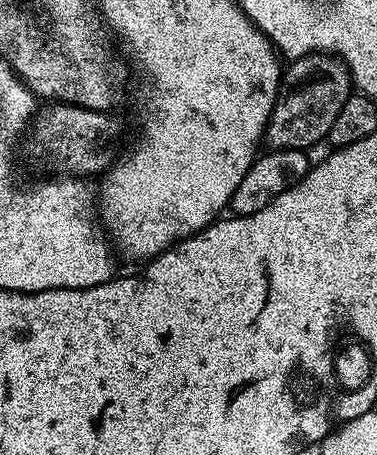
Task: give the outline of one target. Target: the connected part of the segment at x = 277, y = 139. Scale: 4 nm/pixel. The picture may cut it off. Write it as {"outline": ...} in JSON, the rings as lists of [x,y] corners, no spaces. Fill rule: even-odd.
{"outline":[[[308,53],[295,58],[289,65],[292,66],[283,70],[280,79],[276,105],[268,120],[266,141],[272,149],[308,151],[311,145],[327,138],[338,111],[342,111],[342,103],[346,103],[346,99],[354,92],[354,82],[348,66],[330,53]]]}

